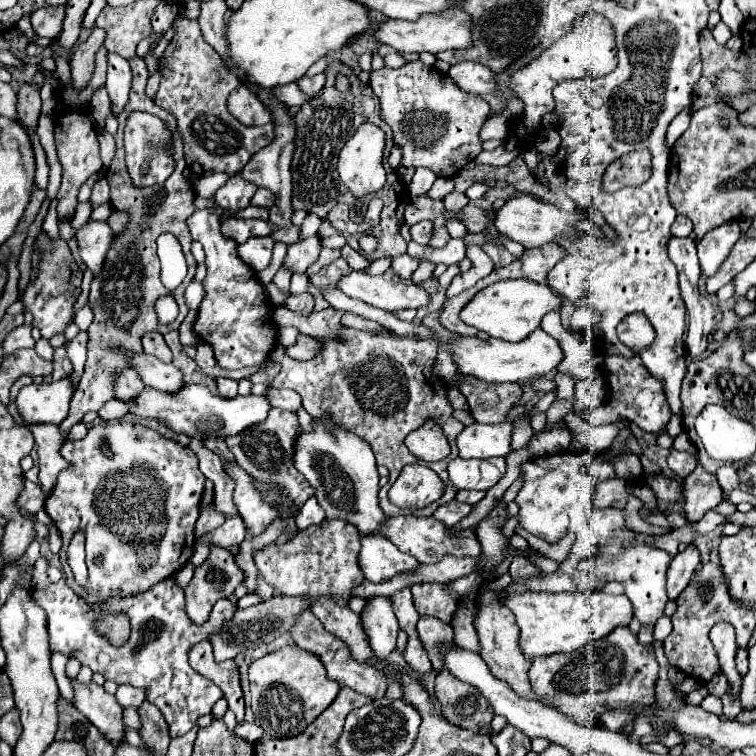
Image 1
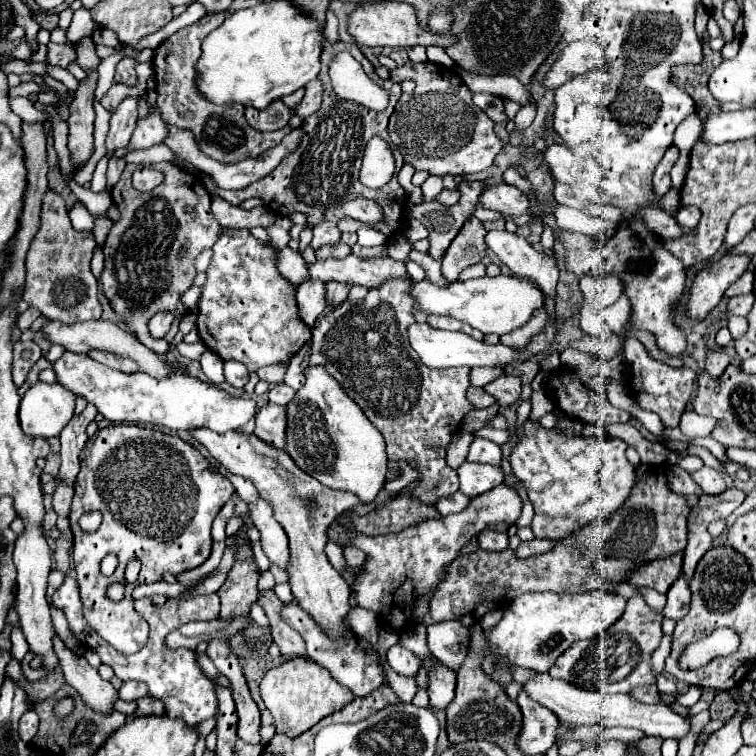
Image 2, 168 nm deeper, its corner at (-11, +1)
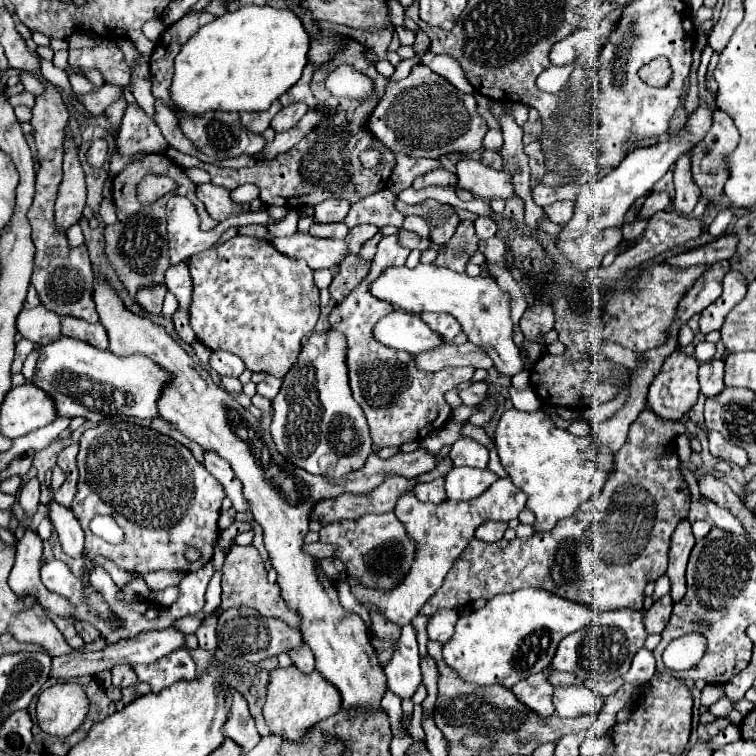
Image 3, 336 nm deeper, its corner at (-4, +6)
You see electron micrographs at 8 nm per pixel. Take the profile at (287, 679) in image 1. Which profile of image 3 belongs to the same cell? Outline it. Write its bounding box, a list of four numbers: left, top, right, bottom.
[264,665,342,741]

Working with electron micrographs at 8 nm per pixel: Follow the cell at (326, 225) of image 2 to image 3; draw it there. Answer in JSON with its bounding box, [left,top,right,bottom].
[314,199,350,223]

